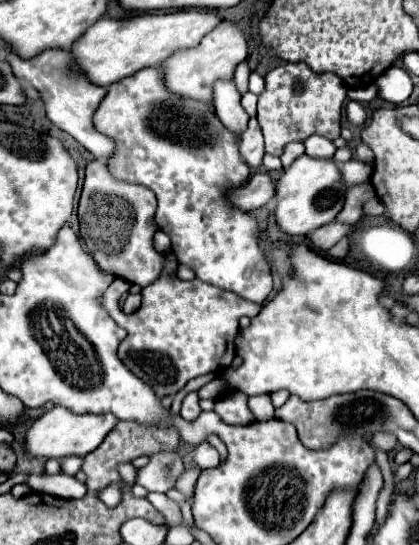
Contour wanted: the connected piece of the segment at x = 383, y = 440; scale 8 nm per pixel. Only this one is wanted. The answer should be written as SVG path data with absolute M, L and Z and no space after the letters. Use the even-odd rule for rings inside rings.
M374 434L372 446L378 450L384 450L384 452L390 452L398 446L398 440L392 434Z

